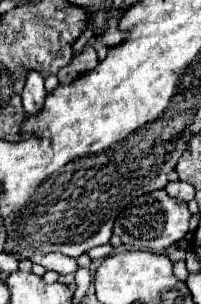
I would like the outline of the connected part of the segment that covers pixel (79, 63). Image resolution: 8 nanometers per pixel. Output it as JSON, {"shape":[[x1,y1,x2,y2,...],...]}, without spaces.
{"shape":[[85,45,85,47,81,49,81,53,73,55,71,63,57,73,57,77,59,77,61,83,69,83,69,81,75,79,77,75,81,75,81,73,85,73,85,71,91,71,97,61,99,61,99,59,97,59,97,53,95,53,93,45]]}

